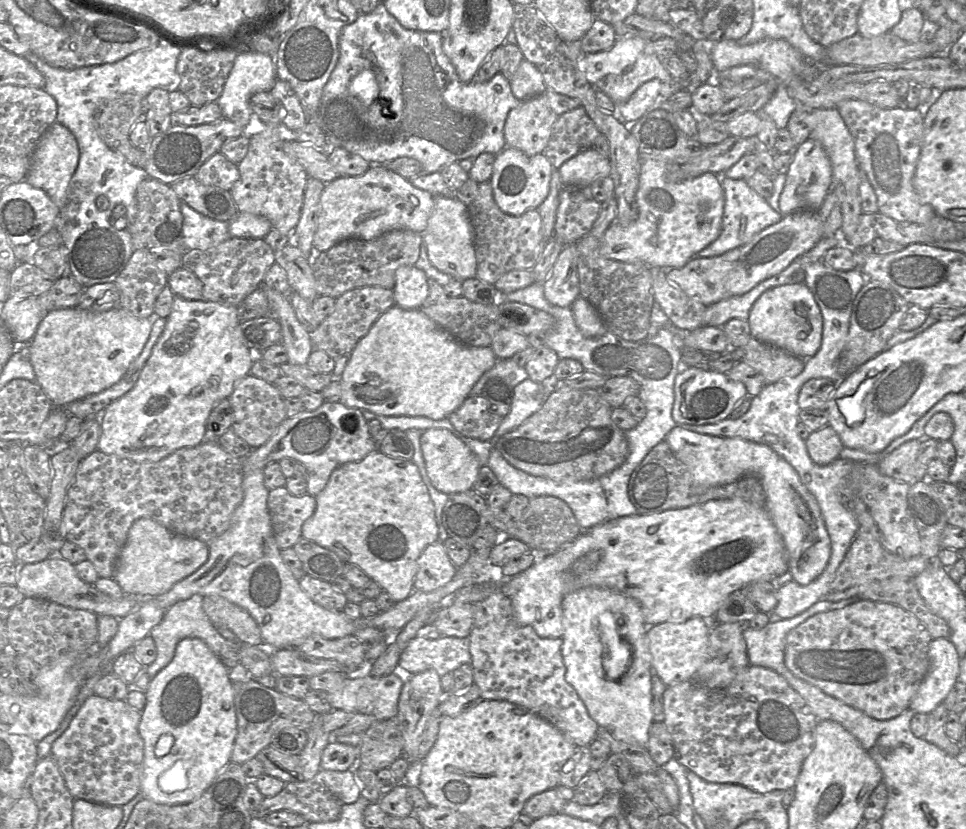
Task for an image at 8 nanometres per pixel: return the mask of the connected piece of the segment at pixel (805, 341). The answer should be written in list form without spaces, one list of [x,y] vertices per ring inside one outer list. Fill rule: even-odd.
[[[805,283],[781,285],[765,291],[754,302],[747,319],[752,338],[808,359],[821,346],[821,311]]]

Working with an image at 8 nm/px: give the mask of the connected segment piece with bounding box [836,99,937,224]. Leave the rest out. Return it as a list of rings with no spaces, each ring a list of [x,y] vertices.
[[[849,99],[841,101],[836,109],[841,115],[854,141],[855,156],[861,171],[873,187],[877,198],[878,213],[900,222],[926,224],[937,214],[933,208],[925,203],[913,186],[913,176],[921,152],[923,139],[923,117],[916,109],[878,108],[868,102]]]

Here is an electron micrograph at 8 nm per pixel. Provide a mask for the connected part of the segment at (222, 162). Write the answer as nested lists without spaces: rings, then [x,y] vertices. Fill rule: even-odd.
[[[218,151],[198,169],[194,177],[204,185],[230,191],[239,179],[239,171],[236,164]]]

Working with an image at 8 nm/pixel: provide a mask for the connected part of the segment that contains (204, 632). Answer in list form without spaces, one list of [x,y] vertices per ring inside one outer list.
[[[195,594],[186,600],[178,601],[165,610],[161,622],[151,629],[149,635],[153,638],[157,649],[156,659],[144,669],[151,679],[172,661],[178,642],[184,638],[199,638],[203,640],[217,656],[224,656],[232,649],[230,648],[231,643],[219,634],[204,612],[203,596],[199,594]]]

